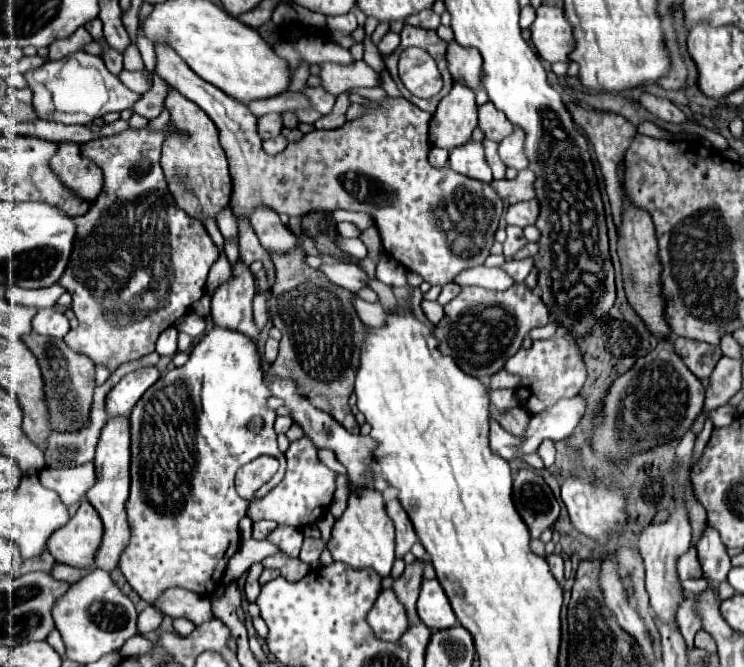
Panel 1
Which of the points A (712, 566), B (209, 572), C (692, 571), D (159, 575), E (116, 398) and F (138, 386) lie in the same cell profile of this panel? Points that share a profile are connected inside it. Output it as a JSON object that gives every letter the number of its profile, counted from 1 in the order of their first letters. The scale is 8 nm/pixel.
{"A":1,"B":2,"C":3,"D":2,"E":4,"F":4}

